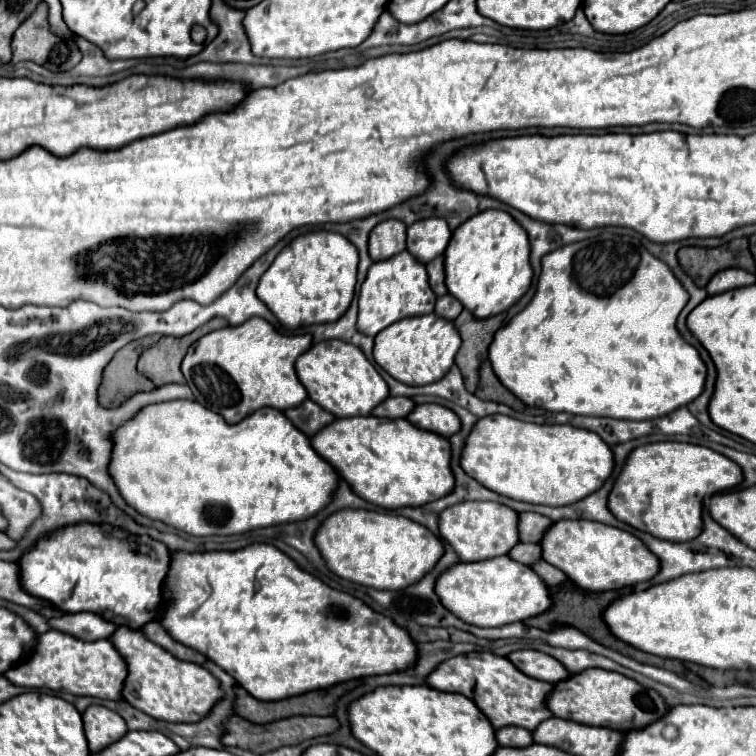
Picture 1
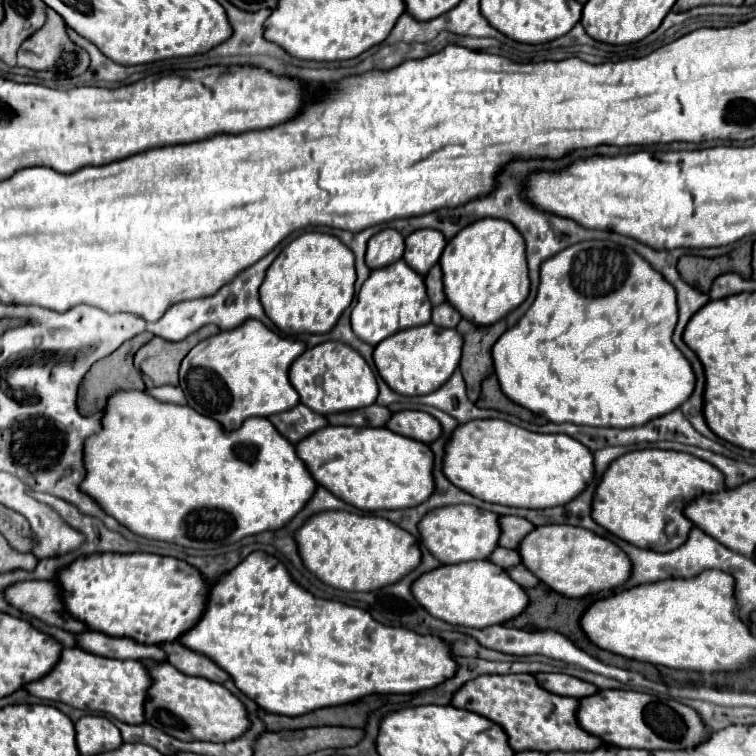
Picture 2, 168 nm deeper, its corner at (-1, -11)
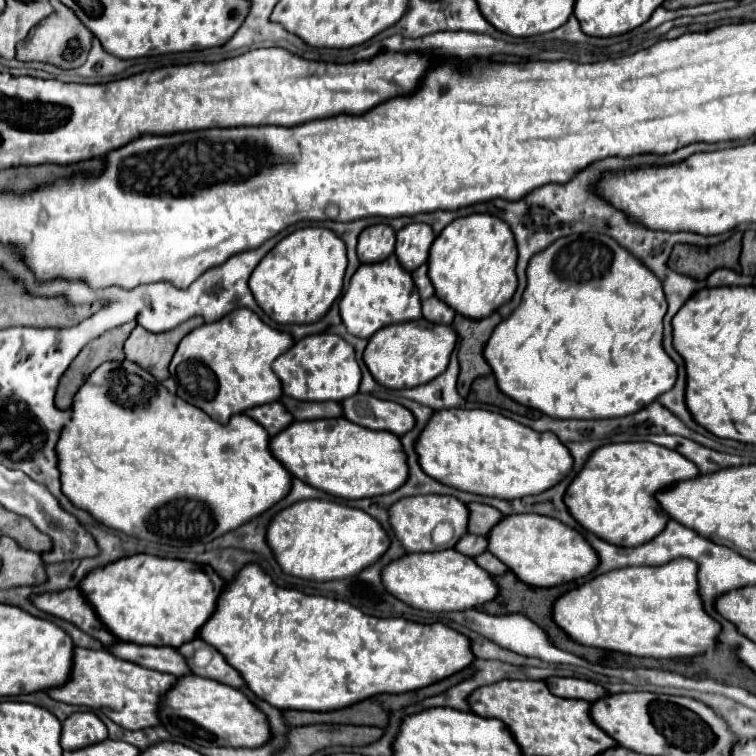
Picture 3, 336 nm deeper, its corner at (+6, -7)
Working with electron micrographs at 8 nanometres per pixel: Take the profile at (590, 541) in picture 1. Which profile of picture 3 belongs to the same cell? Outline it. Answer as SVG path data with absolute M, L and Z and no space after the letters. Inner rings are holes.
M541 514L505 516L489 532L489 552L495 554L503 564L507 564L511 572L515 572L525 584L541 588L553 588L585 578L599 564L597 552L593 552L583 534L555 518Z

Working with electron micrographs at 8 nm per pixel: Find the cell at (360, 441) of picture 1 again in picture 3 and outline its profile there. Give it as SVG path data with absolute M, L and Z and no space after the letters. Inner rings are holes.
M347 418L293 422L285 432L271 438L271 450L281 456L281 464L289 468L295 478L345 500L391 494L409 478L407 454L397 436L363 428Z

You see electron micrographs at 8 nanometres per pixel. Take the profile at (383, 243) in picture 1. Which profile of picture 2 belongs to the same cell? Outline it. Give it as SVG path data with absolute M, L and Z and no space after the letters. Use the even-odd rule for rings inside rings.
M386 228L378 234L374 234L368 240L368 252L366 252L366 264L368 268L384 268L396 260L400 260L404 254L404 238L400 232Z

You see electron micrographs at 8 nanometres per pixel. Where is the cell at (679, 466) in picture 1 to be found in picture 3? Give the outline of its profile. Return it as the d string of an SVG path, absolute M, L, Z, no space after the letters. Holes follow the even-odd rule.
M651 442L605 444L589 456L583 470L571 482L565 494L565 504L585 530L609 540L611 544L633 548L659 536L669 522L669 514L661 508L655 494L681 480L693 480L697 476L699 468L669 448Z

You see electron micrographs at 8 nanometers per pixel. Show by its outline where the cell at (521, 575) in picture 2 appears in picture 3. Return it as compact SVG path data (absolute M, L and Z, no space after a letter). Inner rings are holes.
M485 552L485 554L477 556L475 560L477 560L477 564L481 564L481 568L491 572L491 576L501 576L501 574L509 572L509 568L499 558L495 558L491 552Z

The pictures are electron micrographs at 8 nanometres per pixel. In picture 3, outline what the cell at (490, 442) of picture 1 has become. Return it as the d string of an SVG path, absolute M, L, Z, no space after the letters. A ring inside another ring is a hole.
M481 408L435 412L415 448L421 468L441 484L501 500L541 494L559 484L573 468L569 448L553 432L535 432L503 414Z

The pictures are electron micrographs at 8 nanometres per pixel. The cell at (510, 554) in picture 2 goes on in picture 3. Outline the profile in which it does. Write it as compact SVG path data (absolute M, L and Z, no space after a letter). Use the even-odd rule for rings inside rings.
M469 534L469 536L465 536L465 540L461 540L461 544L457 544L457 550L459 550L461 554L465 554L465 556L475 558L475 556L487 552L487 544L489 544L487 538Z

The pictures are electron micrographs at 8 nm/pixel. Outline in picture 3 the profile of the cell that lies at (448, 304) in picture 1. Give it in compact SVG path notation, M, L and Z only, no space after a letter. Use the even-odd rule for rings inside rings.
M433 296L433 300L425 300L423 302L423 318L427 318L429 322L435 322L435 324L451 324L453 322L453 316L455 316L453 308L449 308L437 296Z

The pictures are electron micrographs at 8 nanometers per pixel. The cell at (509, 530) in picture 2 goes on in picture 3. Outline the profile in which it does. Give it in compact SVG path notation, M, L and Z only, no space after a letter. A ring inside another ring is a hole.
M467 504L469 506L469 532L475 536L489 536L491 528L495 524L499 524L505 516L493 508L493 506L485 506L485 504Z

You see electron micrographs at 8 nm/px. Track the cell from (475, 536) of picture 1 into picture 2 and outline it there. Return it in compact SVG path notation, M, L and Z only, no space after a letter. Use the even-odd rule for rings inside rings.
M452 504L444 508L434 508L420 520L418 526L422 544L430 550L432 556L436 556L442 564L458 564L468 560L488 560L490 552L498 546L500 526L498 526L498 514L480 510L470 504Z

